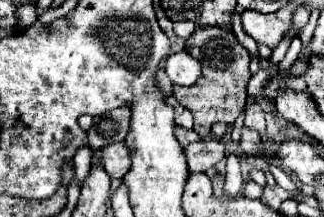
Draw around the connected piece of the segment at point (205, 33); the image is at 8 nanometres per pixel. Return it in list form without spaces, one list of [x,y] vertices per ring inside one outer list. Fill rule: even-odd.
[[[204,26],[196,28],[196,32],[188,38],[184,50],[202,64],[202,74],[198,82],[190,88],[174,88],[174,98],[194,114],[194,130],[206,138],[210,134],[210,126],[214,122],[234,124],[240,112],[246,106],[246,86],[250,80],[250,54],[248,50],[236,40],[230,30],[218,26]],[[226,58],[230,58],[226,62]]]

